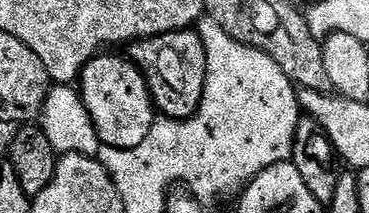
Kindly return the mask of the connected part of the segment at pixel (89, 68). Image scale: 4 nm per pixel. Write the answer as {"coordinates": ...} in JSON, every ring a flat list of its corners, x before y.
{"coordinates":[[98,54,79,73,79,95,106,148,134,148,147,138,155,119,155,105,142,69,121,56]]}

